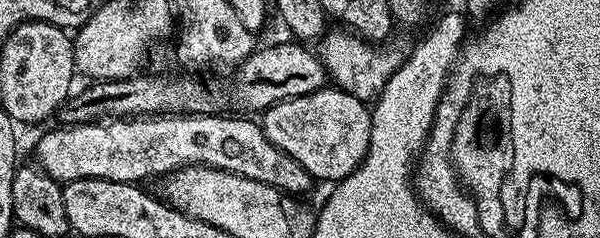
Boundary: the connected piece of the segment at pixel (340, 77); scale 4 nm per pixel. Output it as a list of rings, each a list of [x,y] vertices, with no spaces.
[[[334,27],[322,34],[316,45],[316,54],[326,69],[329,80],[337,88],[370,103],[382,92],[388,79],[404,60],[403,54],[398,54],[396,50],[382,48],[386,47],[379,47],[341,27]]]

